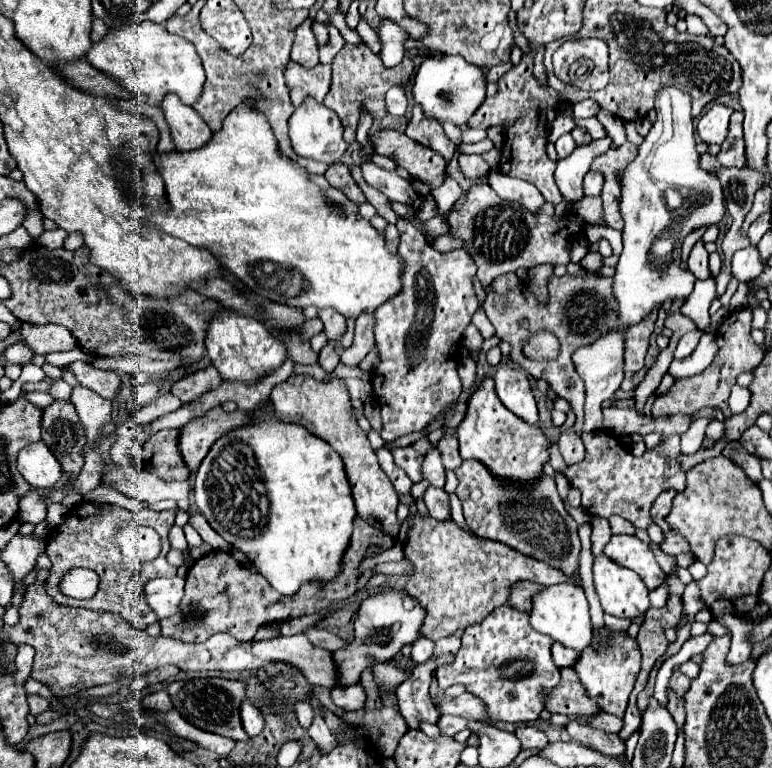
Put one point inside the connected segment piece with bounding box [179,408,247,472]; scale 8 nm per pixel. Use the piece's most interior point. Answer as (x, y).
(195, 439)

